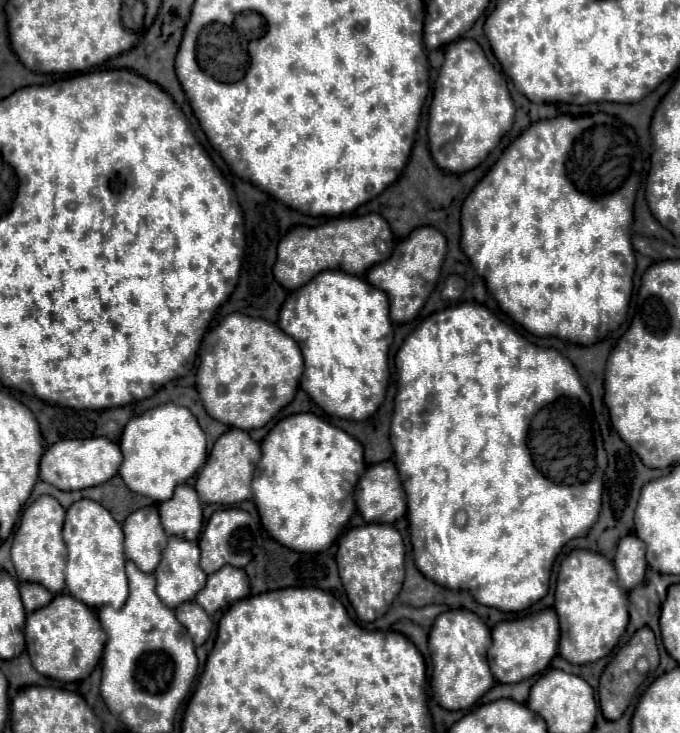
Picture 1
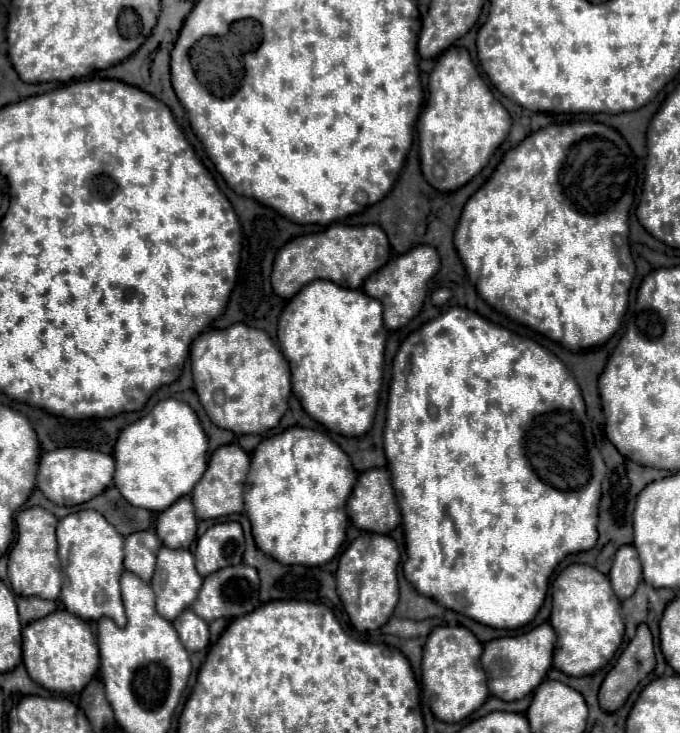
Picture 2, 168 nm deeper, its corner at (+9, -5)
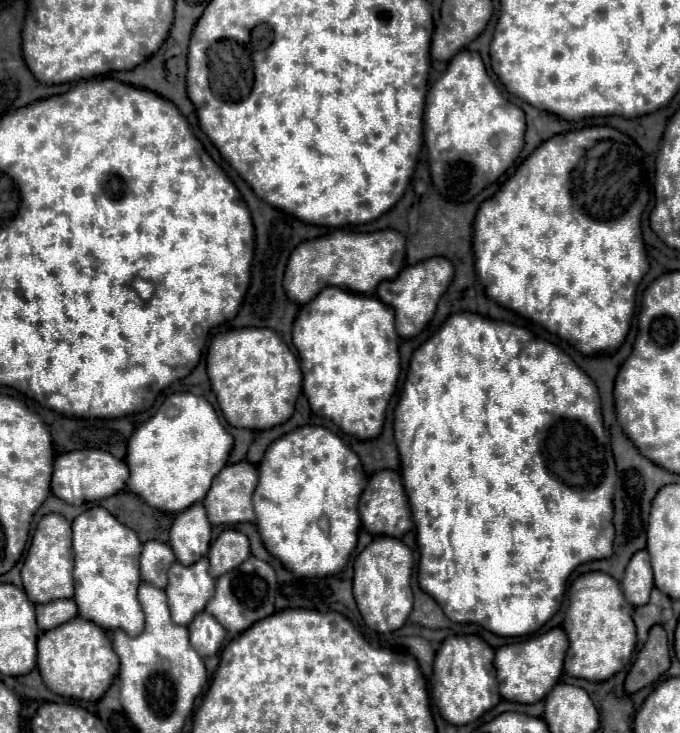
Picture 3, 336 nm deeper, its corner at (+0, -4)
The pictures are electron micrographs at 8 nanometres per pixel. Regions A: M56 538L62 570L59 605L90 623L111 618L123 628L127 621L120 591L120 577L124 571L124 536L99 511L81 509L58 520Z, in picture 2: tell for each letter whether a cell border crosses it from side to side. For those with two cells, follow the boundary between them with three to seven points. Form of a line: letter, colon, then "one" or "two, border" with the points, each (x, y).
A: one

